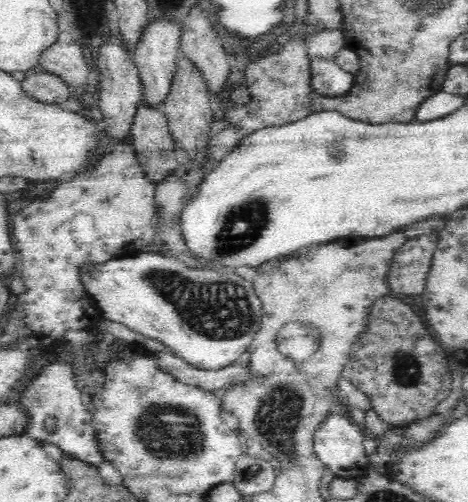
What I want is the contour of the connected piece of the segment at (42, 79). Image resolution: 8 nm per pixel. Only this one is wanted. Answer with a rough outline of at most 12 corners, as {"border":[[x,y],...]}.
{"border":[[48,72],[19,81],[22,92],[36,101],[61,106],[68,85]]}

